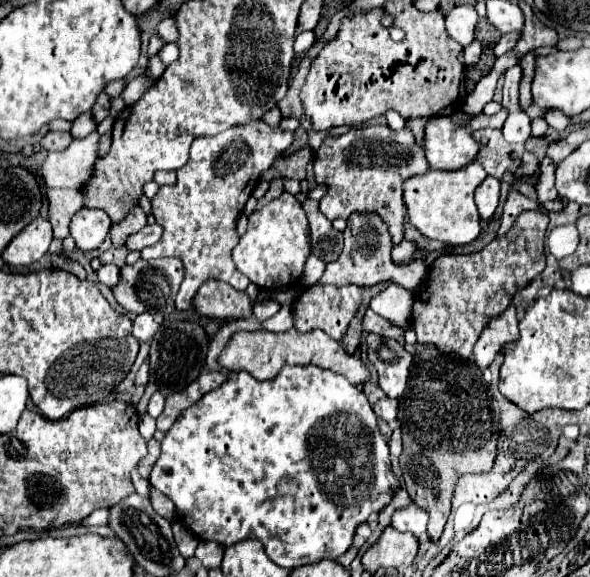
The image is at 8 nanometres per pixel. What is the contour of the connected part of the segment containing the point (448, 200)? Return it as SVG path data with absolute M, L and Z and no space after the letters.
M477 161L453 173L441 173L431 169L425 175L411 177L403 185L403 201L411 225L415 225L427 239L435 239L453 247L469 245L481 233L481 219L477 213L477 205L473 201L473 193L485 177L487 173Z

